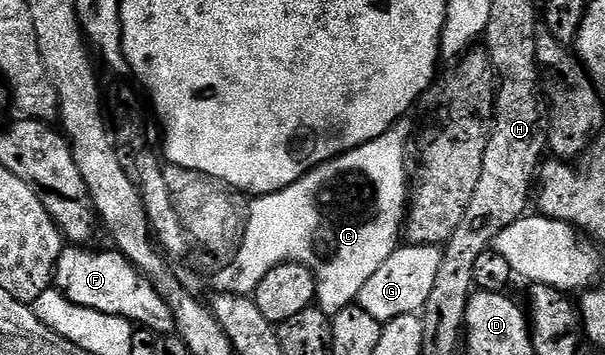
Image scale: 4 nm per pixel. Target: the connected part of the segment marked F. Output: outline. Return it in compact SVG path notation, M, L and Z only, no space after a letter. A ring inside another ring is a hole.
M65 247L56 264L55 288L70 303L115 317L125 317L133 326L149 329L157 335L176 333L176 320L166 298L139 273L119 251L95 253L92 247Z

